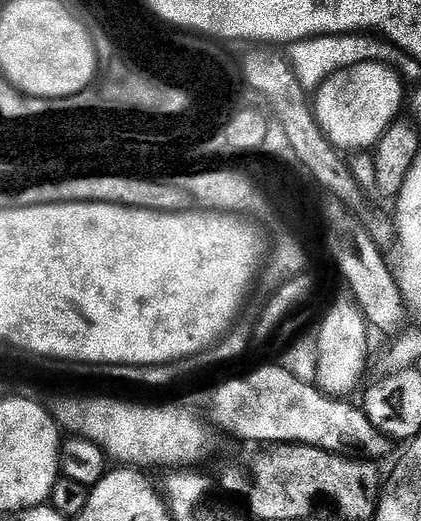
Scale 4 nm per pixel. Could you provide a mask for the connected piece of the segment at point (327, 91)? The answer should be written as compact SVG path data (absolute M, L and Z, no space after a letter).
M361 64L350 66L334 73L317 89L313 96L313 109L319 128L327 136L332 147L347 154L362 153L376 147L388 132L388 129L399 120L399 111L405 108L405 92L403 96L404 77L390 64Z

